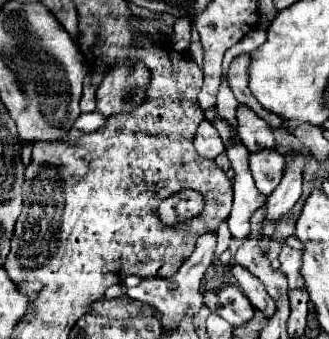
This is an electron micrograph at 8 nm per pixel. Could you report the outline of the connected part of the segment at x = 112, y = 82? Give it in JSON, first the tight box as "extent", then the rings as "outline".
{"extent":[96,61,150,117],"outline":[[[118,61],[104,77],[96,93],[98,111],[106,117],[130,113],[134,105],[144,101],[150,81],[150,69],[140,61]]]}

